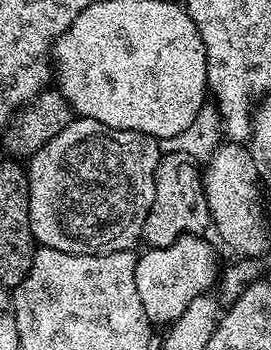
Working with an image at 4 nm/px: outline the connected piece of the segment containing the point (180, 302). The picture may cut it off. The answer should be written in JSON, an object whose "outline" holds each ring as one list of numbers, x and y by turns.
{"outline":[[186,235,168,247,152,247,144,250,136,261,137,296,145,309,145,316,152,325,170,325,174,323,189,301,198,295,206,295,212,290,211,282,216,282,215,251,206,243,206,238,197,235]]}

